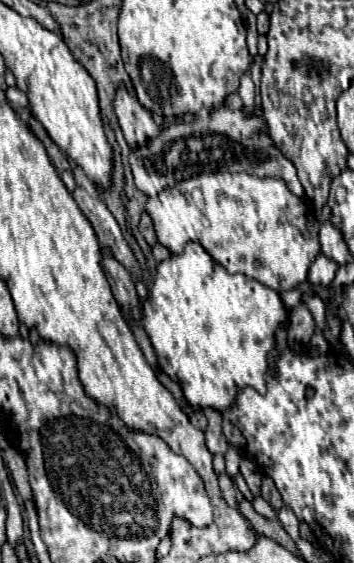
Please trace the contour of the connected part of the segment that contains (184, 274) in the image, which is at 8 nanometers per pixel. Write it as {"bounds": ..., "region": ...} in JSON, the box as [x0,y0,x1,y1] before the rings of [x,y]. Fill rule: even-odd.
{"bounds":[141,242,289,412],"region":[[[189,242],[183,254],[159,262],[151,300],[143,302],[141,326],[151,338],[163,372],[181,384],[187,402],[225,412],[233,406],[237,392],[245,386],[255,388],[259,394],[267,392],[265,374],[269,370],[269,352],[275,348],[273,334],[277,328],[289,326],[289,316],[277,290],[263,286],[245,274],[229,274],[207,254],[207,250],[203,250],[203,246]]]}

